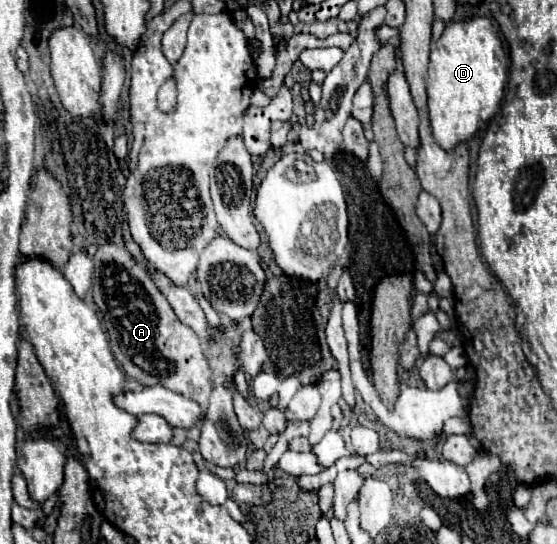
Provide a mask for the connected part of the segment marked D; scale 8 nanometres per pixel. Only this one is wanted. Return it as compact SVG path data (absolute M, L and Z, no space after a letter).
M471 17L447 23L441 37L433 43L427 71L429 115L435 141L453 149L459 141L467 143L483 121L499 109L503 85L507 81L507 57L497 31L487 17Z

